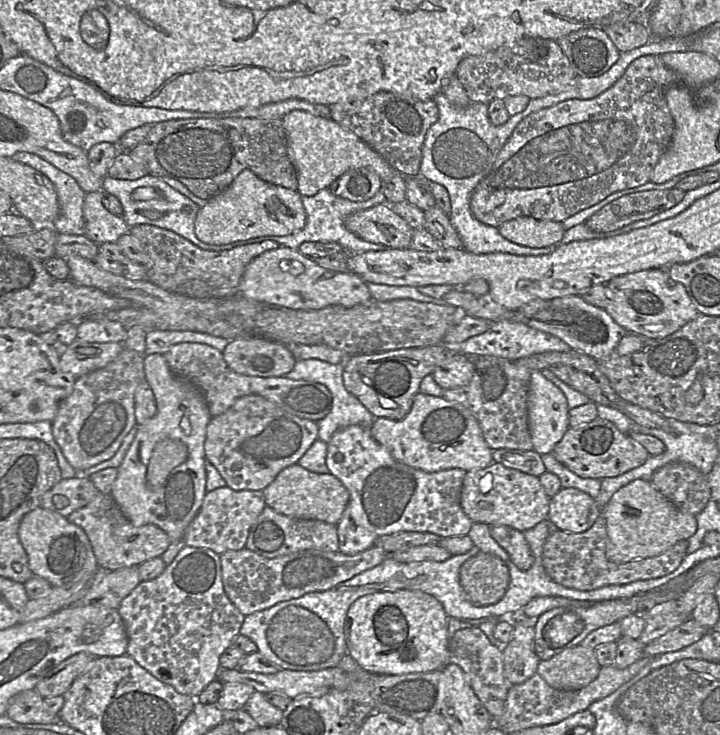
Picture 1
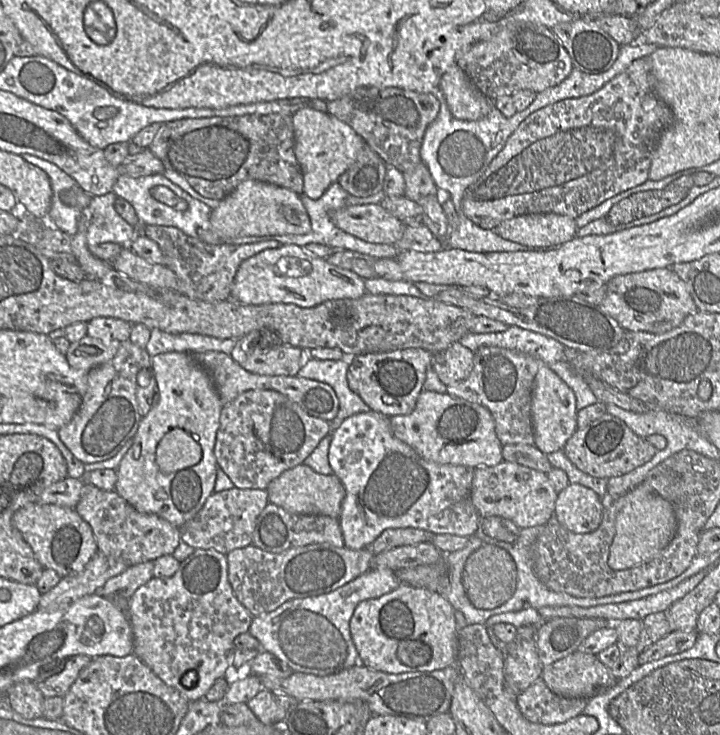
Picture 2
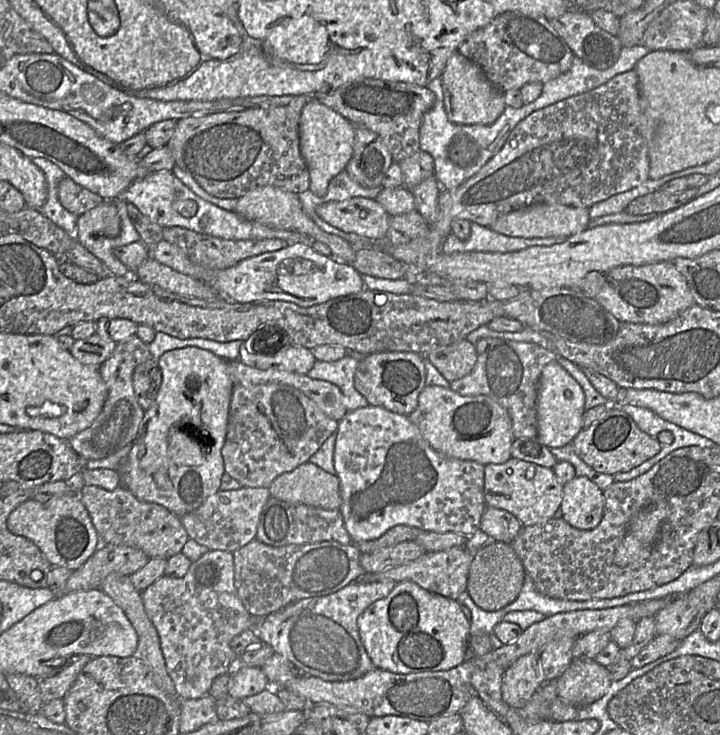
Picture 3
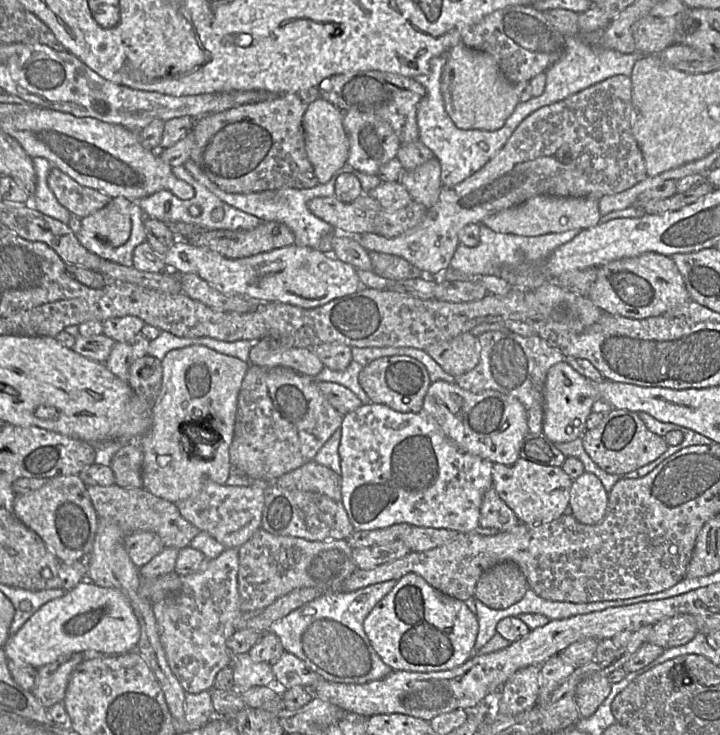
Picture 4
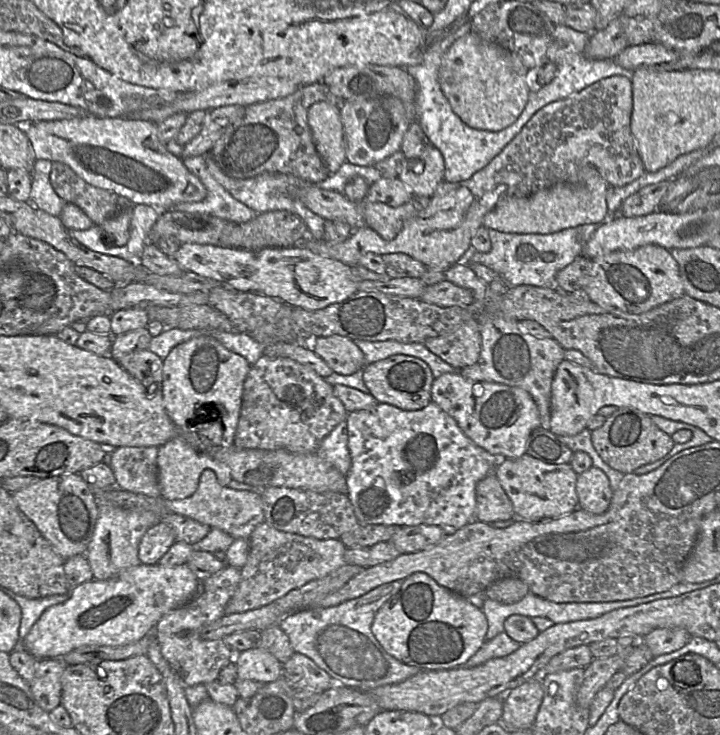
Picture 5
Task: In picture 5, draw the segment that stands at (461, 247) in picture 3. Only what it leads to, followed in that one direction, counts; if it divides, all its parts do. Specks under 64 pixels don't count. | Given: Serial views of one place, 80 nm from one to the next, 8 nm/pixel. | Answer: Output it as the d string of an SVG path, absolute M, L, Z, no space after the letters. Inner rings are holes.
M607 212L600 223L583 224L566 228L558 232L548 234L537 233L505 233L493 228L486 228L491 240L491 250L480 252L472 246L466 251L460 262L467 265L473 263L483 264L502 277L510 286L531 285L536 287L553 286L556 274L569 265L577 256L582 255L584 247L594 232L606 222L619 215ZM521 244L531 244L538 251L538 256L530 262L521 262L516 257L517 248Z

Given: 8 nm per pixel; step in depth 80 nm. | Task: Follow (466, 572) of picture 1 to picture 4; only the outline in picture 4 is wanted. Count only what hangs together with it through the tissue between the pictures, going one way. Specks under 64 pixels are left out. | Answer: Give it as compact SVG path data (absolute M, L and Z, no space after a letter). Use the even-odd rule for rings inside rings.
M501 562L486 570L477 581L474 598L494 610L502 610L519 602L530 588L519 566Z

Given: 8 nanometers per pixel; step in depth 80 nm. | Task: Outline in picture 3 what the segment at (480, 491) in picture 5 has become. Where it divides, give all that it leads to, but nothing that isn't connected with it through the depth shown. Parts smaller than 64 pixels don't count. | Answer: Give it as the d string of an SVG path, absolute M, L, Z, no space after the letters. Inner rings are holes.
M486 506L481 517L480 529L491 540L510 543L522 530L521 522L510 512Z

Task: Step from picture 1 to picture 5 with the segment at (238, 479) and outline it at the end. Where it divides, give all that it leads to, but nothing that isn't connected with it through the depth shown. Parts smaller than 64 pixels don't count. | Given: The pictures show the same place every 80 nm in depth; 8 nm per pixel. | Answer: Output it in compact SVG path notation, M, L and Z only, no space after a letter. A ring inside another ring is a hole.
M262 356L251 365L244 381L234 446L239 449L314 453L322 440L348 412L327 383L310 367L292 359Z

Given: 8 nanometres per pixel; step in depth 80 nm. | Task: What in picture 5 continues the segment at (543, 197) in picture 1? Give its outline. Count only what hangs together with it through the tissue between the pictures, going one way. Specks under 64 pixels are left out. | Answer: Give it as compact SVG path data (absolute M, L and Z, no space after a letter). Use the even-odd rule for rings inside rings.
M625 76L601 79L566 99L551 102L539 109L505 148L469 179L456 183L443 180L430 197L429 205L411 218L394 239L387 241L372 228L365 226L353 230L346 241L338 244L331 245L323 239L315 240L307 236L299 245L320 256L338 260L349 267L359 266L360 258L366 253L381 256L403 253L422 262L427 269L444 272L460 262L471 247L471 239L483 225L484 216L504 198L527 197L561 182L578 182L579 172L587 165L596 168L608 185L614 187L625 186L645 173L631 133L632 106L630 79Z

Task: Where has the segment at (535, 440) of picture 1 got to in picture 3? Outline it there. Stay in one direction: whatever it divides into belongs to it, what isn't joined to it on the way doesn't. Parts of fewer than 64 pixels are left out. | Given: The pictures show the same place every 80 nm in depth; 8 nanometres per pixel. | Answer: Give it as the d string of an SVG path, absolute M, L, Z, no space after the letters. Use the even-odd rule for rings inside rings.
M557 362L548 363L542 370L538 386L537 438L546 447L559 448L572 443L582 431L586 411L585 395L580 384Z

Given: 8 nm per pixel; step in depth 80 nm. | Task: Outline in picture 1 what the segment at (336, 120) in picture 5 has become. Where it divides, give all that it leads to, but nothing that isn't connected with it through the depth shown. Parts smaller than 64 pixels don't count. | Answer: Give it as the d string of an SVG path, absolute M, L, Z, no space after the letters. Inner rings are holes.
M295 110L281 118L287 135L288 157L298 177L297 192L311 197L329 186L345 172L356 168L367 168L383 181L397 171L375 150L353 132L343 128L333 119L326 119L308 112Z

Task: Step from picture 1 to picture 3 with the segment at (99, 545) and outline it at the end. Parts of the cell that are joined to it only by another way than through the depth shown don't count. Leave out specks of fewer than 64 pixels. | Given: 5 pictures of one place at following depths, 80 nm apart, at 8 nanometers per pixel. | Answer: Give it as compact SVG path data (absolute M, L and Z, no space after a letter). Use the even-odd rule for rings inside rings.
M83 485L80 495L101 545L126 545L140 549L149 558L169 558L181 552L189 540L180 517L159 504L138 500L125 486L108 491L95 485Z

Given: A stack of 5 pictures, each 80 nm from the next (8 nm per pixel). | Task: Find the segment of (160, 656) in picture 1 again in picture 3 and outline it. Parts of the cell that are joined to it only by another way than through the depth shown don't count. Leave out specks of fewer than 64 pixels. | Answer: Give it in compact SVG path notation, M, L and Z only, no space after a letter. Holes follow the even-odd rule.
M209 550L204 553L199 559L192 562L186 574L182 577L170 577L170 576L161 576L147 588L141 592L141 599L143 601L145 613L147 617L152 622L153 626L156 628L159 640L161 651L165 660L165 666L168 675L173 681L176 695L181 699L198 699L206 694L208 694L209 689L212 685L212 681L219 675L224 673L229 673L231 675L232 670L238 664L238 655L232 650L230 643L231 640L242 633L243 631L256 628L257 621L260 621L261 618L253 618L249 612L245 609L241 600L238 597L237 590L234 584L234 561L233 553L222 551L222 550Z

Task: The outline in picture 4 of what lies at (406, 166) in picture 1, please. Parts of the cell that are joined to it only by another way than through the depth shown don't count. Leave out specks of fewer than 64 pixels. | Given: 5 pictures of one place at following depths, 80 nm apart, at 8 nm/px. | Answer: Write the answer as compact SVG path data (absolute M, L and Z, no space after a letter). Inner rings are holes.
M375 70L355 71L324 79L318 88L321 98L333 104L341 112L354 110L369 113L388 123L401 145L419 139L417 111L426 89L414 78Z

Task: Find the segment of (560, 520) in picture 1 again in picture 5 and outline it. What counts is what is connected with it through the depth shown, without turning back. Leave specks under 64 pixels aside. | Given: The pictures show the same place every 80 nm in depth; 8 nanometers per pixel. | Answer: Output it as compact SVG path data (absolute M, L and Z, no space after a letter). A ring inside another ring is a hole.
M595 466L578 475L576 492L578 508L596 515L607 510L613 495L609 478Z

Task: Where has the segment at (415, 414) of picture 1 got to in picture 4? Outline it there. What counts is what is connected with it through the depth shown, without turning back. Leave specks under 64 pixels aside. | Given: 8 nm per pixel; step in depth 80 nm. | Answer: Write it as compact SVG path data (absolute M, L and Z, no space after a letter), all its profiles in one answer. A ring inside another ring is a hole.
M443 380L430 384L422 411L439 424L444 434L462 451L493 463L514 464L520 458L520 446L528 434L527 413L516 398L495 390L473 393Z

